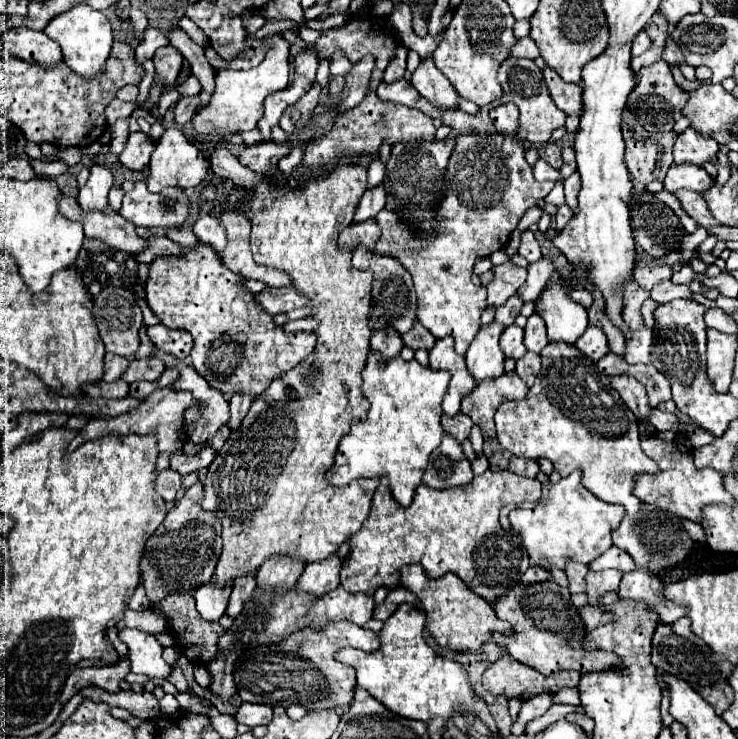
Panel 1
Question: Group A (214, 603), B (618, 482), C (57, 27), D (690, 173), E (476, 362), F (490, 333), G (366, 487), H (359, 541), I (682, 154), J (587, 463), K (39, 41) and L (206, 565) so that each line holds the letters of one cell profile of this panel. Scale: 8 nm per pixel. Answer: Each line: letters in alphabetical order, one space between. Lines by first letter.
A
B J
C
D
E F
G
H
I
K
L

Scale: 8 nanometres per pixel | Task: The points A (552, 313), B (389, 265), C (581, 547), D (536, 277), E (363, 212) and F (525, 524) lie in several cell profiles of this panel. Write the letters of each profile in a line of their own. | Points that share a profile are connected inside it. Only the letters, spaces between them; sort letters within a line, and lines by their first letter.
A
B
C F
D
E

